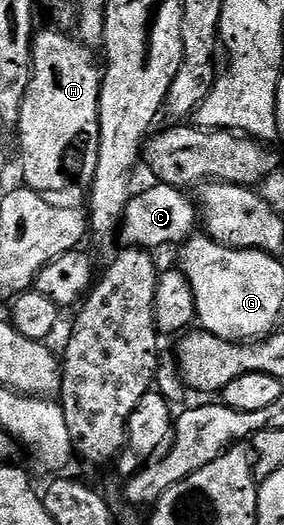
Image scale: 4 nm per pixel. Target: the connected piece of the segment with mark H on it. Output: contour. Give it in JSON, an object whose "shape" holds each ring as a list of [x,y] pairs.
{"shape":[[[44,29],[41,33],[39,30],[32,39],[32,78],[20,104],[18,128],[20,128],[20,161],[24,164],[23,184],[41,195],[60,193],[67,187],[68,173],[64,170],[64,160],[67,159],[72,145],[78,144],[79,141],[88,141],[80,149],[81,175],[86,179],[92,179],[98,167],[102,69],[101,66],[96,66],[95,55],[88,50],[91,48],[83,40],[73,37],[67,37],[56,29]]]}

